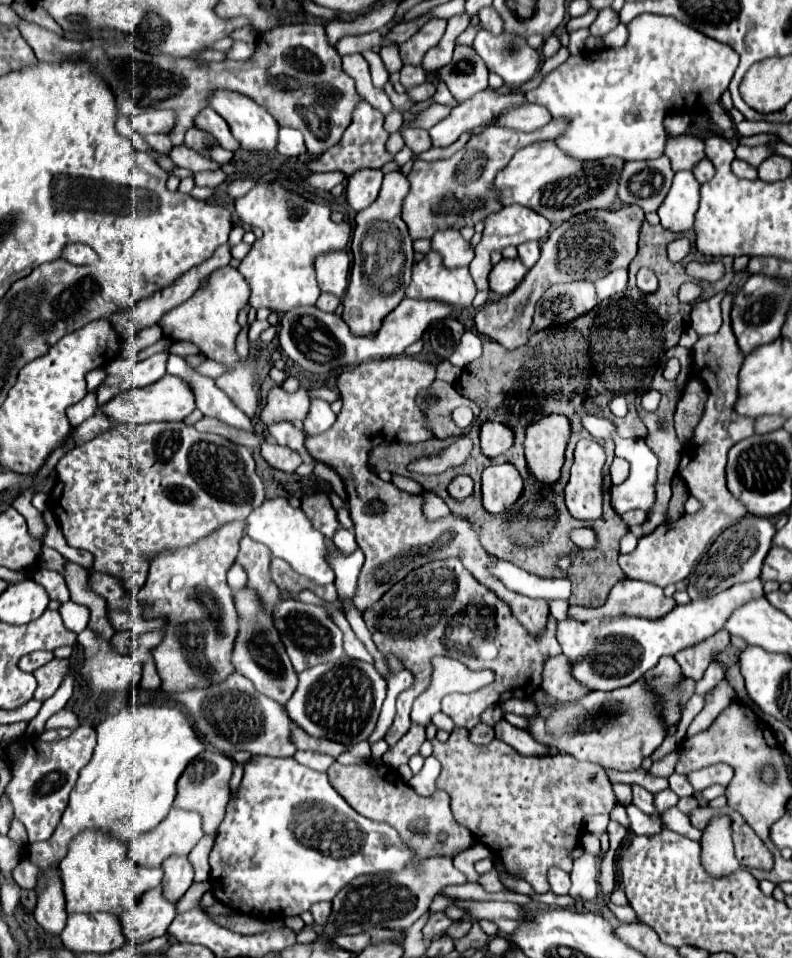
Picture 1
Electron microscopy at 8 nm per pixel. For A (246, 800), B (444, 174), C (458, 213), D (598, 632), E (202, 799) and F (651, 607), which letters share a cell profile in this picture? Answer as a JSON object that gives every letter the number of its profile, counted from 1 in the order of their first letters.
{"A":1,"B":2,"C":2,"D":3,"E":4,"F":5}

